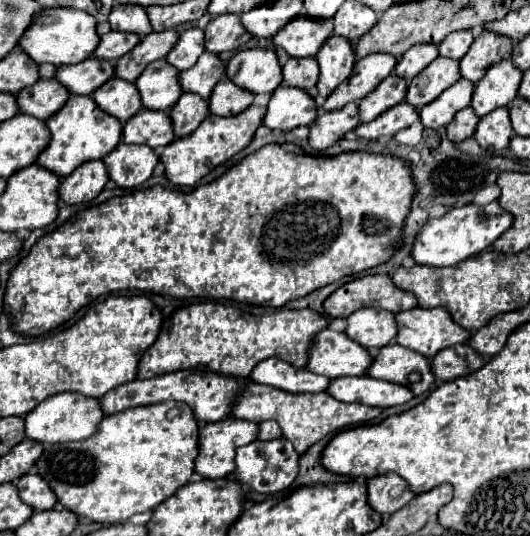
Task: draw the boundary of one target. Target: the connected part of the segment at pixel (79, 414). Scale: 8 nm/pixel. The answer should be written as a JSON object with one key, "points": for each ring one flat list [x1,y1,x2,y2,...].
{"points":[[55,394,27,414,25,438,39,444,83,440,95,432,95,426,99,426,101,418,103,412,95,398,83,398,83,394]]}

